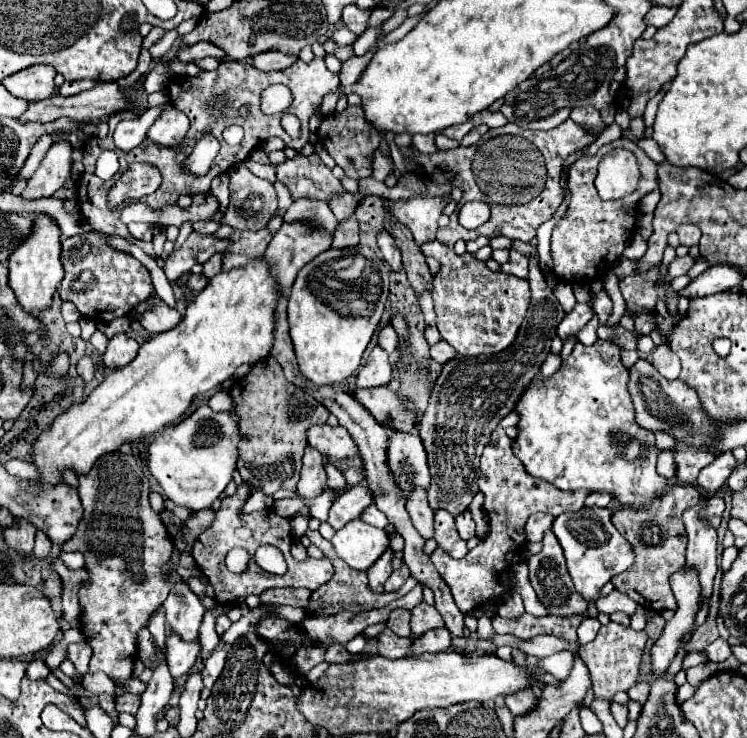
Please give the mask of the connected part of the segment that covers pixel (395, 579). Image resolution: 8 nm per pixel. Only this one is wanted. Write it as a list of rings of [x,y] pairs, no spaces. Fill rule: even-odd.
[[[403,565],[401,569],[397,569],[397,571],[391,573],[391,577],[389,577],[387,583],[385,583],[385,591],[387,591],[387,593],[389,593],[389,591],[397,591],[397,589],[407,581],[407,577],[409,577],[409,567]]]

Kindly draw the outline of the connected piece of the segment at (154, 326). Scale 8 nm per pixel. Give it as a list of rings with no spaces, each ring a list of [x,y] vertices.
[[[159,301],[153,309],[145,311],[139,317],[139,323],[143,325],[143,329],[147,329],[153,335],[173,329],[179,321],[181,321],[181,313],[173,307],[169,307],[167,303],[163,303],[163,301]]]

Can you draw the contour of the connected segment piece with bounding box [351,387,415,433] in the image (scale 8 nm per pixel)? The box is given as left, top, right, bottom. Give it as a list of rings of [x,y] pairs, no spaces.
[[[371,387],[371,389],[353,389],[351,391],[351,395],[375,417],[375,421],[379,423],[379,425],[383,425],[383,427],[389,427],[389,429],[393,429],[393,431],[413,431],[413,427],[415,427],[415,423],[413,423],[413,419],[415,419],[415,415],[413,415],[413,411],[411,409],[407,409],[405,405],[405,401],[393,391],[393,389],[389,389],[389,387]]]

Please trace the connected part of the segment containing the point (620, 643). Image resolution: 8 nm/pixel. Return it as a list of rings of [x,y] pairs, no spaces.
[[[609,623],[599,629],[597,637],[591,643],[579,647],[579,655],[591,673],[595,697],[607,697],[607,701],[611,701],[611,697],[617,691],[627,691],[629,687],[633,687],[637,683],[645,641],[647,641],[645,631],[633,631],[631,627],[623,627],[619,623]]]

